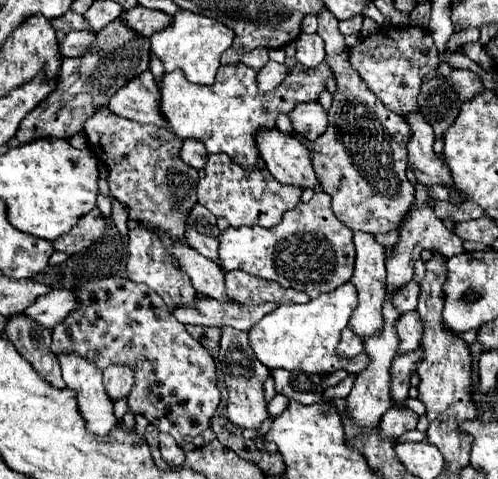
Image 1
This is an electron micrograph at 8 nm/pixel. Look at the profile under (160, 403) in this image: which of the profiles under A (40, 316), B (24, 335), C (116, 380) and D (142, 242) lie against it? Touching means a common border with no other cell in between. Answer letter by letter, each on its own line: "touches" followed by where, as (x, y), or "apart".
A: touches (72, 310)
B: touches (50, 345)
C: touches (129, 368)
D: touches (153, 290)

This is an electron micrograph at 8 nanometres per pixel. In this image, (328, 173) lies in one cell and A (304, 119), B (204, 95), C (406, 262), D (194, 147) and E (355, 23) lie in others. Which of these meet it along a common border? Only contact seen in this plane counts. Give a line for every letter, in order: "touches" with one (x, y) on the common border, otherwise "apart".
A: touches (324, 130)
B: touches (330, 67)
C: touches (410, 208)
D: apart
E: touches (339, 29)

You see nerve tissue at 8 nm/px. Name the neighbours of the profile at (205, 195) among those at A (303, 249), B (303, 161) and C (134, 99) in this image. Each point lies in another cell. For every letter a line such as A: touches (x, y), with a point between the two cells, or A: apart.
A: touches (264, 226)
B: touches (283, 183)
C: apart

